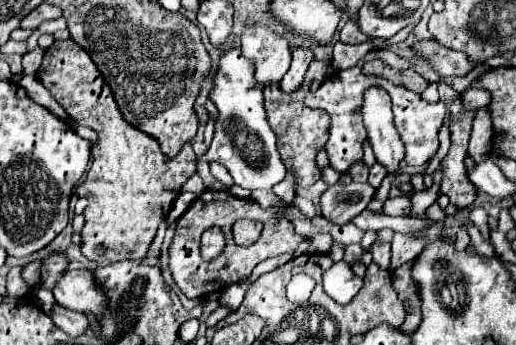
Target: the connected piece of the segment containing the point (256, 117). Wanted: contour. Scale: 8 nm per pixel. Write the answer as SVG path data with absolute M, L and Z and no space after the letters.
M240 46L226 48L220 56L214 86L210 90L210 100L220 112L210 144L210 150L216 154L216 158L212 158L210 162L224 164L234 178L234 184L250 192L272 190L272 186L286 176L286 168L278 158L274 132L270 130L266 120L262 90L264 86L254 78L254 62L242 54Z

